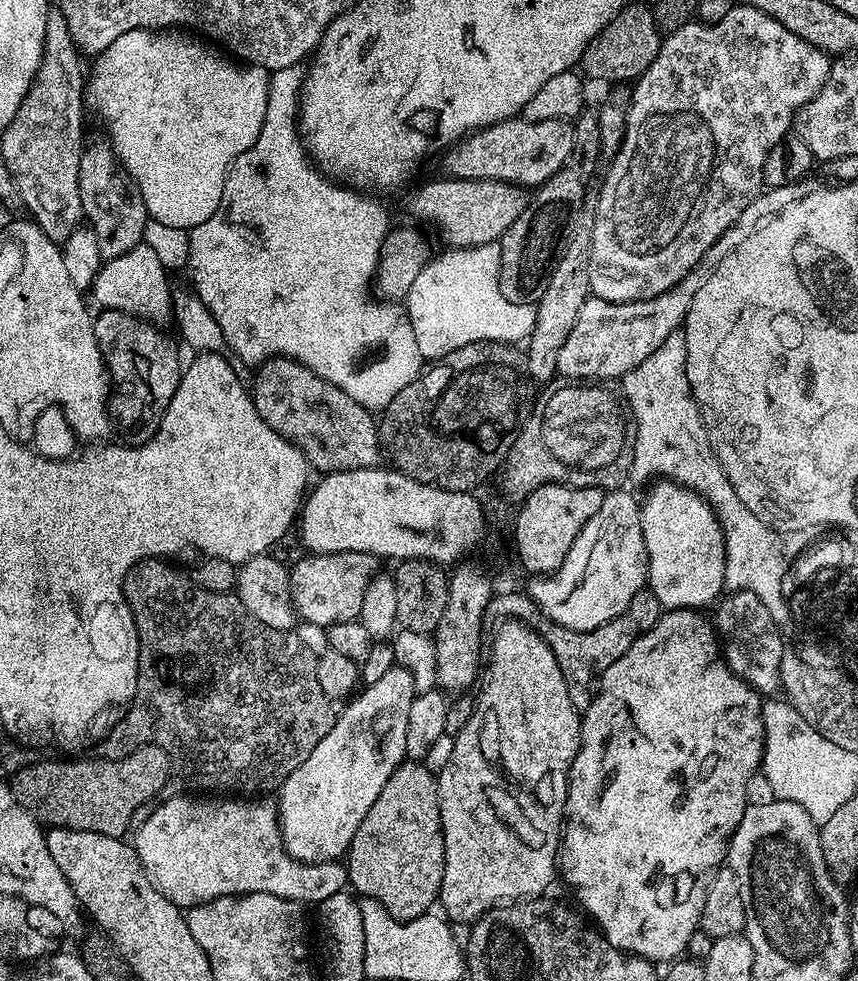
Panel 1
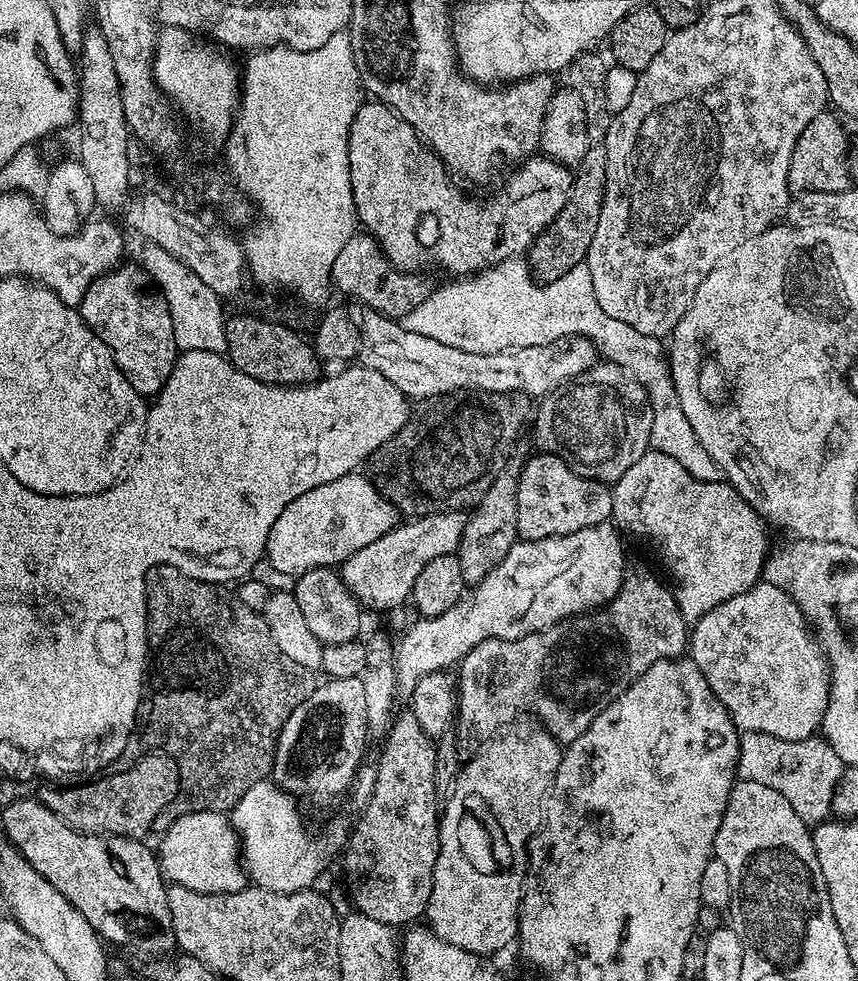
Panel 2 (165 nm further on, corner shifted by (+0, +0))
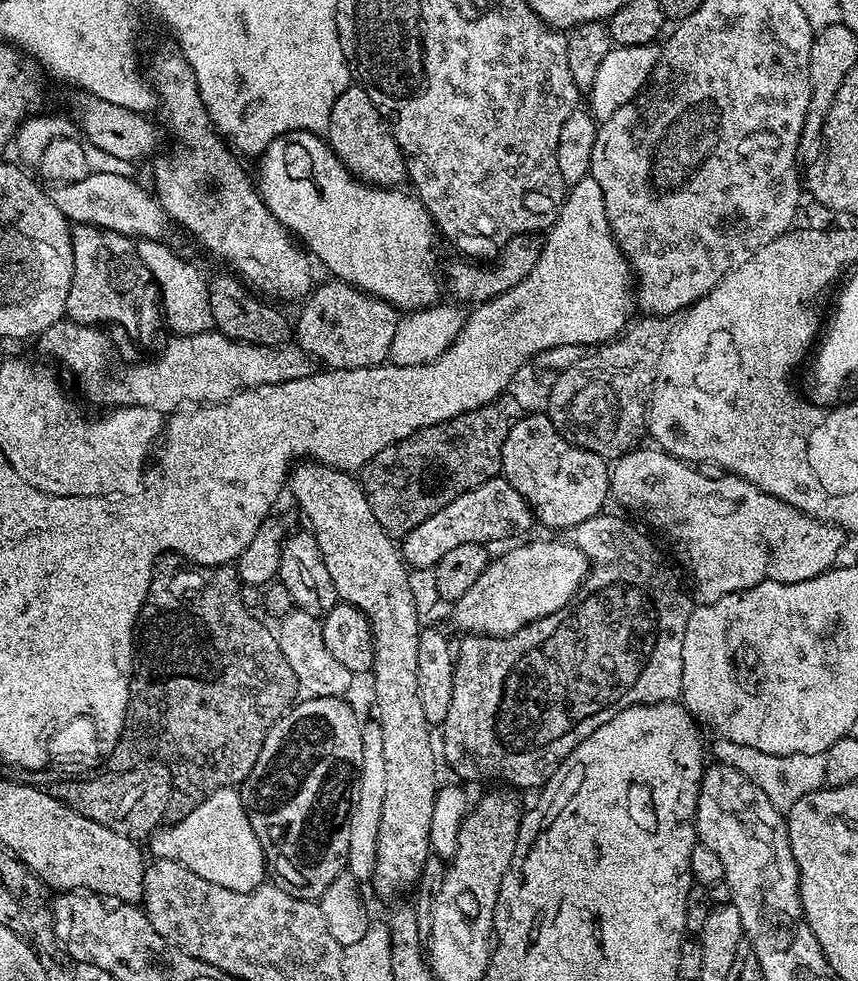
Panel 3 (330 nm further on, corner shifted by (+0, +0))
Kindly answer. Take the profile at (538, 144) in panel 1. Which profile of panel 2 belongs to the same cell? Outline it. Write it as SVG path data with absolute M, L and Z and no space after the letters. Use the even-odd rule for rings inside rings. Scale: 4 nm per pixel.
M379 102L361 103L348 135L350 184L354 194L356 219L363 231L375 237L389 263L398 270L416 272L437 260L456 278L471 276L492 268L512 256L524 256L532 243L558 218L562 206L572 198L574 172L545 154L533 154L504 184L497 196L472 204L468 196L451 180L449 167L420 139L420 135L395 110Z

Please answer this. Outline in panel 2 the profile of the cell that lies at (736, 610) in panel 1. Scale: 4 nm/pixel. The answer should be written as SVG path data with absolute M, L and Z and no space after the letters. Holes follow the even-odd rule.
M761 582L722 602L722 606L714 606L710 614L691 625L690 658L700 667L716 697L731 713L737 729L768 733L786 740L810 739L821 731L828 715L832 673L809 619L786 590Z

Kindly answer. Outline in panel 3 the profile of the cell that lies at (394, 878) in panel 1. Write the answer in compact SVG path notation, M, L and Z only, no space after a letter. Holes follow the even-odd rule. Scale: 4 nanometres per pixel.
M304 462L291 473L290 492L291 488L297 506L312 523L310 531L316 537L322 562L326 562L326 570L334 582L337 597L343 603L353 604L355 608L363 610L372 627L374 662L370 679L376 691L376 712L380 715L378 723L382 734L382 751L386 757L386 794L382 798L382 822L378 822L378 854L370 884L376 887L380 896L400 896L419 882L424 872L424 863L430 857L430 822L434 818L434 802L438 791L438 752L432 749L433 729L426 722L426 713L422 711L422 698L418 698L418 638L422 623L420 612L416 609L416 592L408 577L410 568L397 541L386 530L382 530L378 518L374 518L374 510L370 510L364 486L351 471Z

